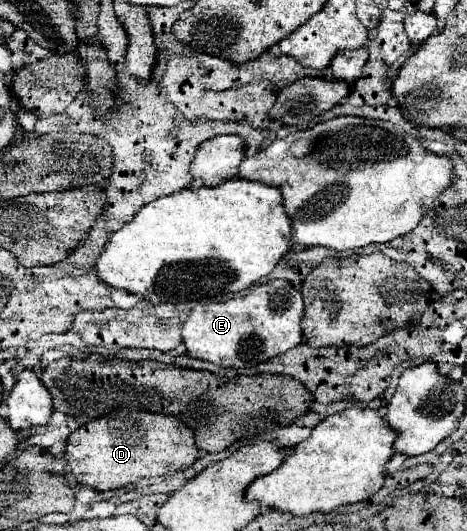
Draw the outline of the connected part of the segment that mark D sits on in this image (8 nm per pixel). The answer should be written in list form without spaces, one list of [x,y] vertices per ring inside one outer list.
[[[114,410],[108,416],[90,420],[68,436],[68,462],[74,478],[80,484],[96,490],[114,490],[134,484],[142,478],[164,476],[168,472],[190,468],[200,450],[194,442],[194,432],[172,416],[134,410]]]

